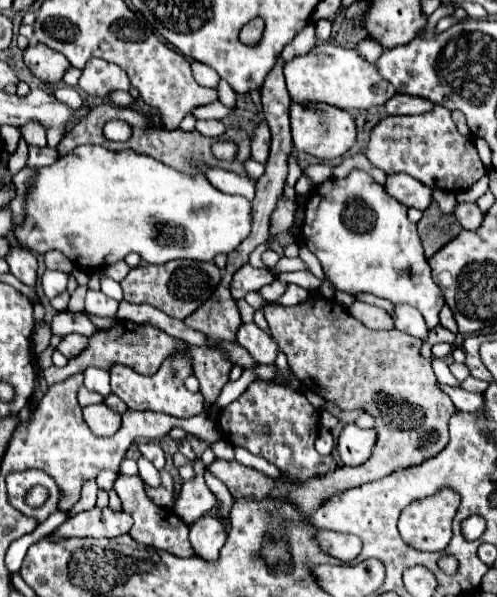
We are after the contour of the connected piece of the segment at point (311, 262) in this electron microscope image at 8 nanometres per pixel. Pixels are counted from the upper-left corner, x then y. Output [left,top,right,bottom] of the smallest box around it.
[300,244,328,280]

